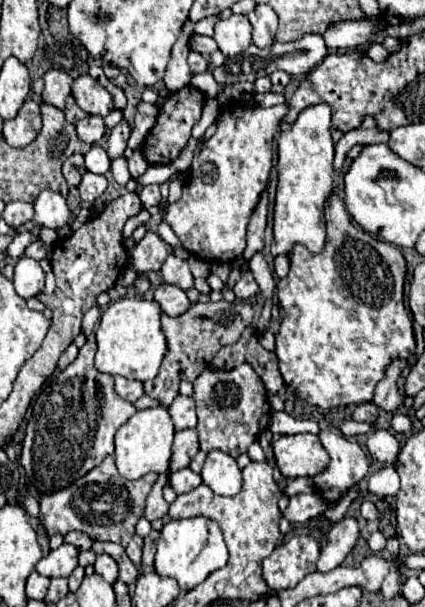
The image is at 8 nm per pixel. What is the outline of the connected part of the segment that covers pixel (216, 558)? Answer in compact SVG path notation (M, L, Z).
M203 515L175 519L161 529L161 537L157 541L155 571L163 577L173 577L183 591L189 591L201 581L205 581L213 571L225 567L227 557L229 553L223 541L223 531L213 519L207 519Z

